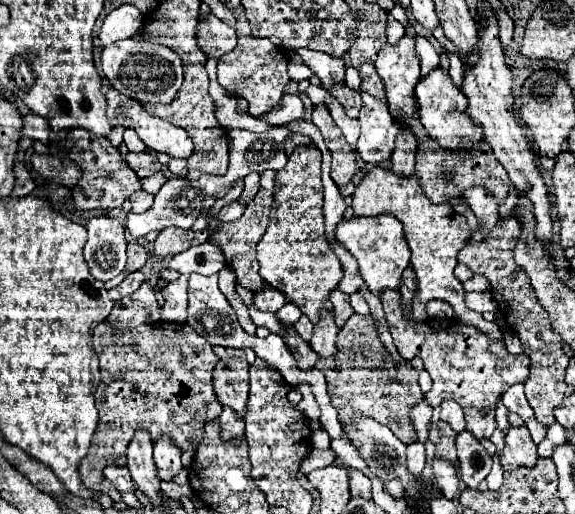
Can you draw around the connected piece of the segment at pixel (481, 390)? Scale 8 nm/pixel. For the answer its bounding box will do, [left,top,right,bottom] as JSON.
[379,289,529,437]

